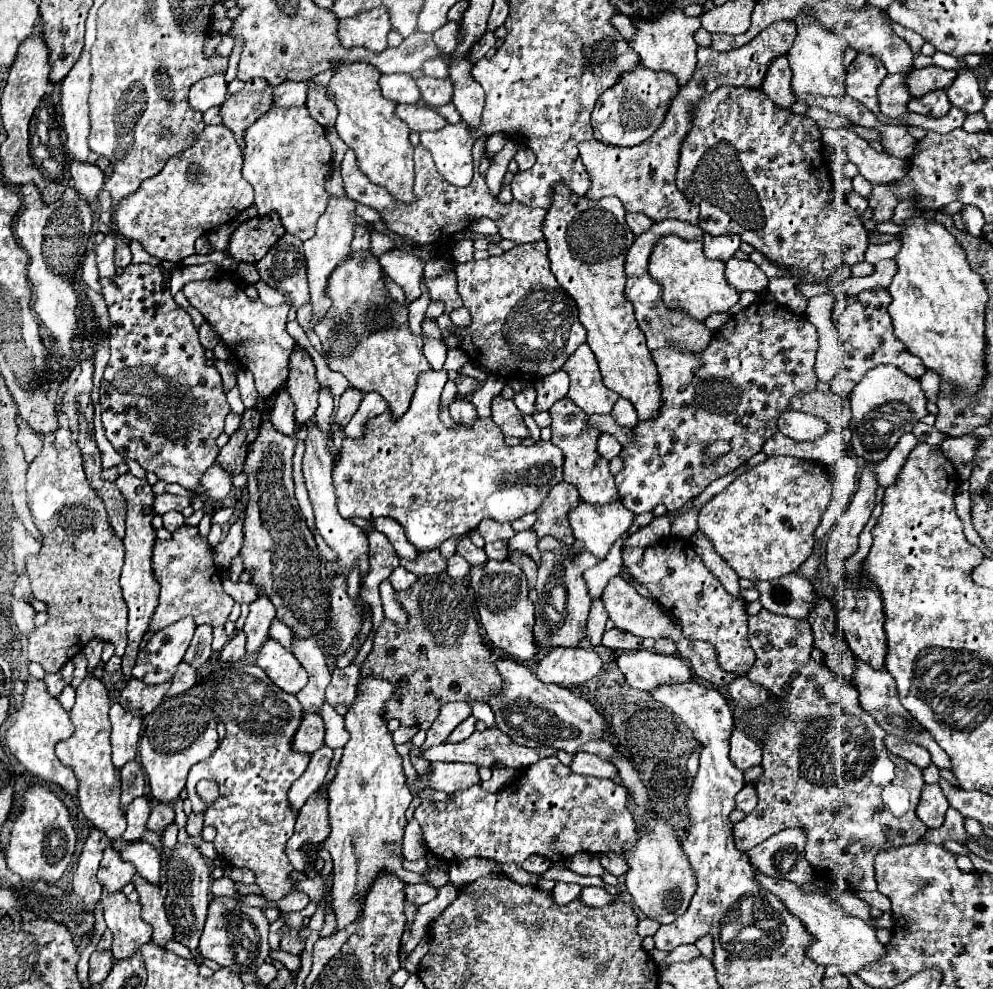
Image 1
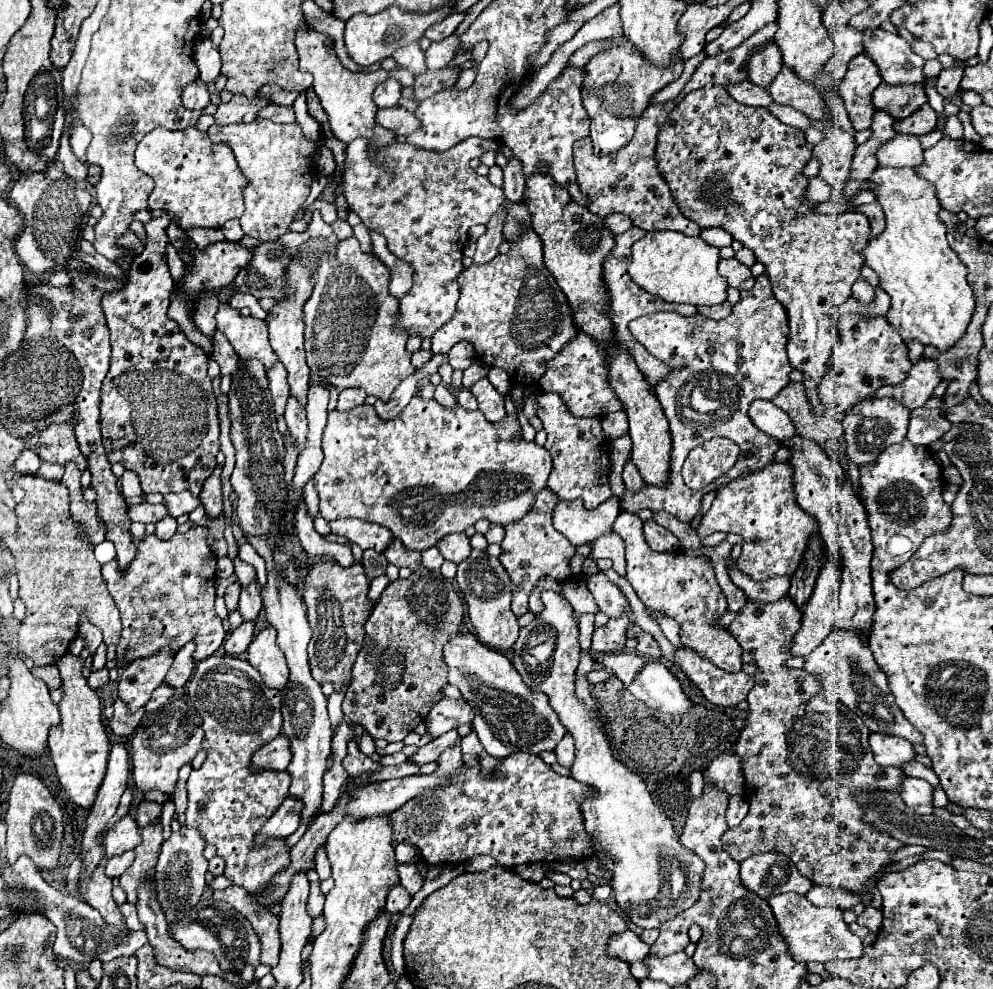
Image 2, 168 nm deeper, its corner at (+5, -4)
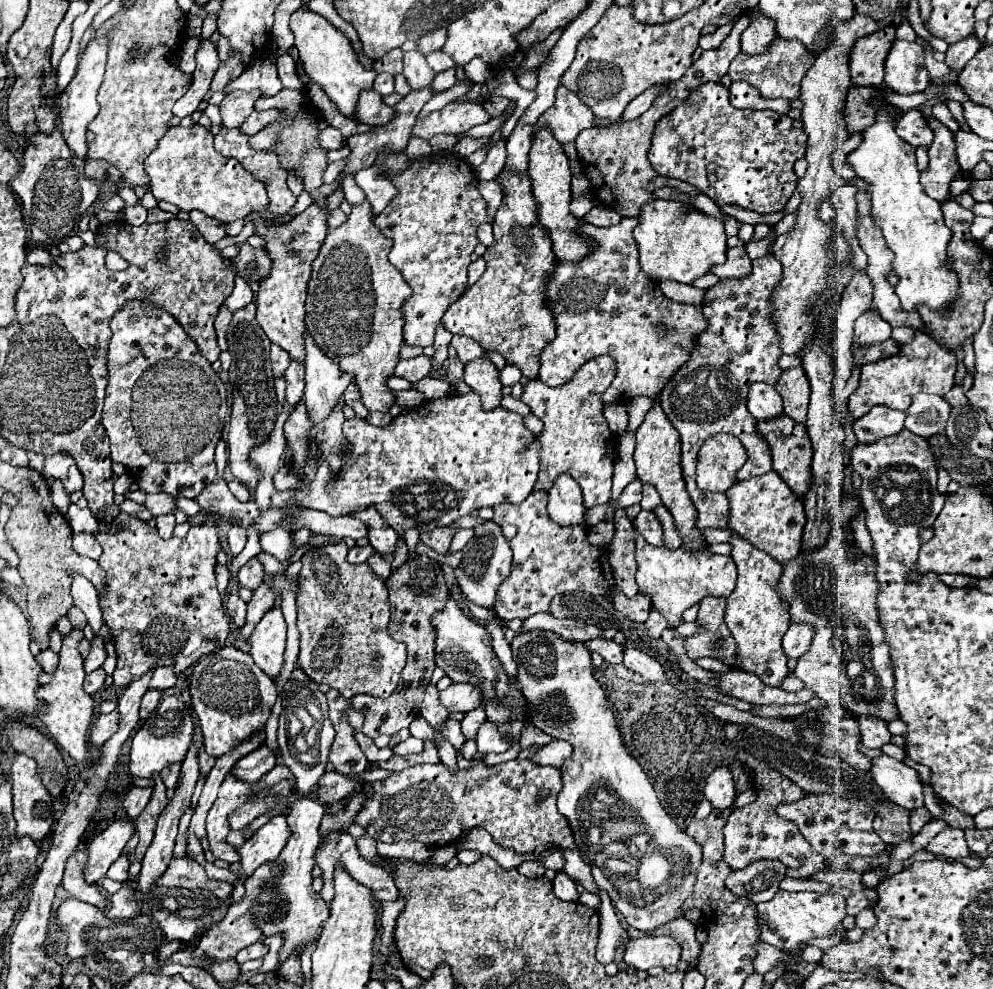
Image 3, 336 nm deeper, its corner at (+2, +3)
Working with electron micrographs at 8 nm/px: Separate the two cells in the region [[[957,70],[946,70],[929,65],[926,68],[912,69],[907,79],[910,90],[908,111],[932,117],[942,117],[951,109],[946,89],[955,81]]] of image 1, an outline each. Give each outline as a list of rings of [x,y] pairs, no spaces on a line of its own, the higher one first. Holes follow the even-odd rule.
[[[929,65],[926,68],[912,69],[907,79],[910,97],[921,97],[933,90],[947,89],[955,81],[957,70],[946,70]]]
[[[946,89],[933,90],[921,97],[910,97],[907,105],[908,111],[932,117],[942,117],[951,109],[950,98]]]

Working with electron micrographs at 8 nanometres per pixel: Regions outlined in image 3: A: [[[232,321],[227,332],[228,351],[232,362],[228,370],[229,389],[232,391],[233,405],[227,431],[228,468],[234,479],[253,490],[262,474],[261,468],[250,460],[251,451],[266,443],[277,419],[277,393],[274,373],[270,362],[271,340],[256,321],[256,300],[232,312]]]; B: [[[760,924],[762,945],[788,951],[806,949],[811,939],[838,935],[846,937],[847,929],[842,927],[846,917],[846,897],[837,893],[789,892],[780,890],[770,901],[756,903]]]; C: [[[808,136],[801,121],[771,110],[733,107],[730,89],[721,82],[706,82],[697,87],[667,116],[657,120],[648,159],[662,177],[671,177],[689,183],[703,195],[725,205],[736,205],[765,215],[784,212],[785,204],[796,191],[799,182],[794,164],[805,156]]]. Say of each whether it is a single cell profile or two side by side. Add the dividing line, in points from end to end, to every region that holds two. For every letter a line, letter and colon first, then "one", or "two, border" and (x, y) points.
A: one
B: one
C: one

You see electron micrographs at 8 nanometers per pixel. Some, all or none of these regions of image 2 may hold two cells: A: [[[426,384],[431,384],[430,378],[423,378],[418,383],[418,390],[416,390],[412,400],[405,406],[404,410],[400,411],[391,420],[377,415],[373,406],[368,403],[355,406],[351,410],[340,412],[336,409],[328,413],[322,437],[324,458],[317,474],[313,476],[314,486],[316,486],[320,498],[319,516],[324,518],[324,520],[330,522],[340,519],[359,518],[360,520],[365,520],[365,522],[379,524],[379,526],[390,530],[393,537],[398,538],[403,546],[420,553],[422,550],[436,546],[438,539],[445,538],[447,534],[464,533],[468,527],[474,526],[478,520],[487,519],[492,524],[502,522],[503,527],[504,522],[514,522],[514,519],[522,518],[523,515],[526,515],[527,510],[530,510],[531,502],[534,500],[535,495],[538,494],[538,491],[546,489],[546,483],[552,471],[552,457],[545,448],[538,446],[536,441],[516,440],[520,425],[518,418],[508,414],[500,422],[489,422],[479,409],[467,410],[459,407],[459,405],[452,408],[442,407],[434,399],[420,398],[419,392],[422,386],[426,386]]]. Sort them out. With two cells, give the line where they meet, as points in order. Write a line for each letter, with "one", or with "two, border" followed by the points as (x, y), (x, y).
A: one

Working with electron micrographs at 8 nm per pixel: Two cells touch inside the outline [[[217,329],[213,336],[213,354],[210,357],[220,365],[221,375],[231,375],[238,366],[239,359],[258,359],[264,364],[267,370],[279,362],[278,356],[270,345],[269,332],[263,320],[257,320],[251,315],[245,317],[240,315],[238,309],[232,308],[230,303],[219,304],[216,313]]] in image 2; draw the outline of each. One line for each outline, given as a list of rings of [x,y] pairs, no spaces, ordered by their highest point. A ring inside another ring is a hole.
[[[230,303],[219,304],[215,317],[217,329],[226,336],[239,359],[258,359],[266,371],[279,362],[270,345],[269,332],[263,320],[251,315],[241,316],[240,311],[232,308]]]
[[[216,329],[213,338],[213,354],[210,357],[220,365],[221,375],[231,375],[238,366],[239,356],[223,332]]]

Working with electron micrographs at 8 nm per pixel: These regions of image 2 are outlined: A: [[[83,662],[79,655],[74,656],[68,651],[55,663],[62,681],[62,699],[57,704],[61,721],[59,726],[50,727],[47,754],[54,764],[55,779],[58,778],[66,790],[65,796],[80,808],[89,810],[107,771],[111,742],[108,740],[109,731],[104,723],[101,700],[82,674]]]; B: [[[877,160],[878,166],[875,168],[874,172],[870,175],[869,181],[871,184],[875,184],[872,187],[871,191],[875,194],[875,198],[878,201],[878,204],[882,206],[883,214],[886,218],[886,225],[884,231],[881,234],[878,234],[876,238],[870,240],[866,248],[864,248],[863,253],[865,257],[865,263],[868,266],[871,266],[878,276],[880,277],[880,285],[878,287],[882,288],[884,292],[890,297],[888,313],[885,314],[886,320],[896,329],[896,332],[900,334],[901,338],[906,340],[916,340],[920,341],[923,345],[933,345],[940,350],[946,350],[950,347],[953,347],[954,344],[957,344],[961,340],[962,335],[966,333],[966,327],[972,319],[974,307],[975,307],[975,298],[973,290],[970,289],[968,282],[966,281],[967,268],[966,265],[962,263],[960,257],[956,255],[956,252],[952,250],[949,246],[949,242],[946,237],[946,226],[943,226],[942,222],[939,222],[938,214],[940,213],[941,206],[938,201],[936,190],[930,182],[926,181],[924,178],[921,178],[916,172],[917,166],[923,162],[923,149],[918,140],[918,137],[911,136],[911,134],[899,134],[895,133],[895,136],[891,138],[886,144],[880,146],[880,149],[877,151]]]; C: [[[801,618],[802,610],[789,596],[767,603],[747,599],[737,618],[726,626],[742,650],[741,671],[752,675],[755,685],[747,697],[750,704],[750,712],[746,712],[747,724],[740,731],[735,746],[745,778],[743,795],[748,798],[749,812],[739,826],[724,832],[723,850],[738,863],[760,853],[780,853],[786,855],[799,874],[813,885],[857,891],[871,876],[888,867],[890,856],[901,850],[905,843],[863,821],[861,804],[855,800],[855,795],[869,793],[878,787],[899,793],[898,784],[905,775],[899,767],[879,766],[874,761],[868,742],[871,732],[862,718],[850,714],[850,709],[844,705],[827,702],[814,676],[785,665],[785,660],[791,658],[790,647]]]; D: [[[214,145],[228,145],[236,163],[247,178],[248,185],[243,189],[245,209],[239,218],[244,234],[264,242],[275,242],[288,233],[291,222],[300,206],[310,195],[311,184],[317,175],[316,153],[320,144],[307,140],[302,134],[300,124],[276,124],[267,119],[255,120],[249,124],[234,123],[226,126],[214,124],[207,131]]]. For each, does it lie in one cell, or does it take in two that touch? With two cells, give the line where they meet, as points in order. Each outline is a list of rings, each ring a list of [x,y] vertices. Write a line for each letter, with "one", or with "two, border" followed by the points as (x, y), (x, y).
A: one
B: two, border (878, 165), (893, 167), (910, 166), (915, 168)
C: one
D: one

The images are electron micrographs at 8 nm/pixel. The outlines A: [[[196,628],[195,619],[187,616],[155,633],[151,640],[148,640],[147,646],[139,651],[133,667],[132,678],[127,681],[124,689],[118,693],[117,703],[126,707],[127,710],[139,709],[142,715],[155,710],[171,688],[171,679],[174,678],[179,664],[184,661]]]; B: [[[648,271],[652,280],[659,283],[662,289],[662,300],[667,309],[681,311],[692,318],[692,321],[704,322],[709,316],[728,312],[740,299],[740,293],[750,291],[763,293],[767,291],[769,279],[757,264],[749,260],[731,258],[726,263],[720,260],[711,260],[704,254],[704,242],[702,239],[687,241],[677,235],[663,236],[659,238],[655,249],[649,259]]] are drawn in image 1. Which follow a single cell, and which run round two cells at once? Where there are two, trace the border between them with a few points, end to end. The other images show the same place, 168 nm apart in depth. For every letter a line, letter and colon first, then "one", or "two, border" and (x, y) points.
A: two, border (132, 678), (136, 677), (147, 683), (170, 681)
B: two, border (725, 263), (724, 275), (726, 281), (739, 293)

